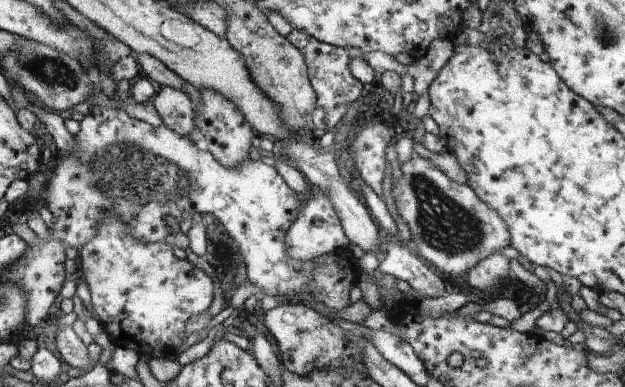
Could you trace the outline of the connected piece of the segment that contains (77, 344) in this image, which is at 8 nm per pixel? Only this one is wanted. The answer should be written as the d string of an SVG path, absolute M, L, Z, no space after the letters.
M63 325L60 327L55 339L55 345L61 353L61 357L70 367L79 367L85 371L93 369L97 362L90 357L88 347L77 337L73 326Z

